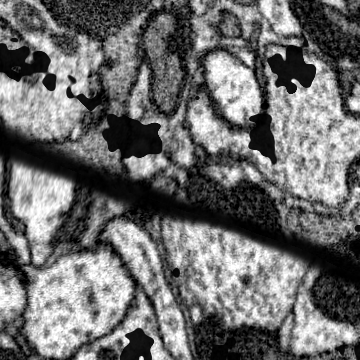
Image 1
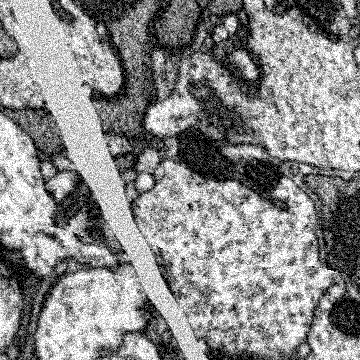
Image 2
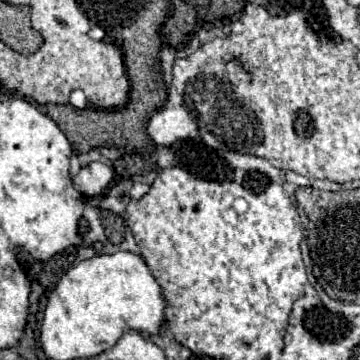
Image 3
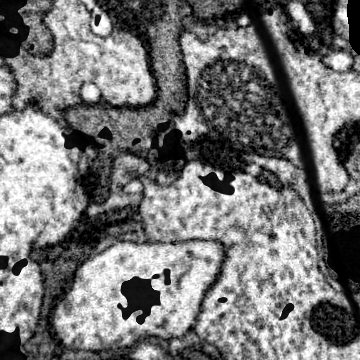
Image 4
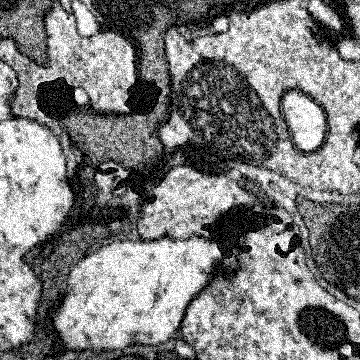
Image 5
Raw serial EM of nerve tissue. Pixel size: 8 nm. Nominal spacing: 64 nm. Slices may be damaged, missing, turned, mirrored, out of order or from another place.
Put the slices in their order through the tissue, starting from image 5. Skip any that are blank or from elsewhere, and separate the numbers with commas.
5, 4, 3, 2, 1

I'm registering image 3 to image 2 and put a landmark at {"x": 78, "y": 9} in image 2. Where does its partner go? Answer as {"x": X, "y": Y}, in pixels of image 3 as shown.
{"x": 76, "y": 16}

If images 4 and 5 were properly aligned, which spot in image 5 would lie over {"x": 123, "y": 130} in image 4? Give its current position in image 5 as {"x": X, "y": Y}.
{"x": 104, "y": 136}

